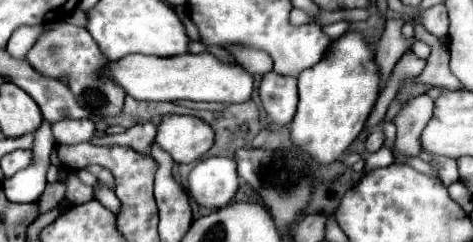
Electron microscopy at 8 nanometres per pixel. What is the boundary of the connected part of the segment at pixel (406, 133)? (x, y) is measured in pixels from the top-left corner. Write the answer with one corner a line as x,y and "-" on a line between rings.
419,95
405,103
405,107
393,119
397,125
395,151
401,157
419,157
421,153
421,131
433,115
433,99

